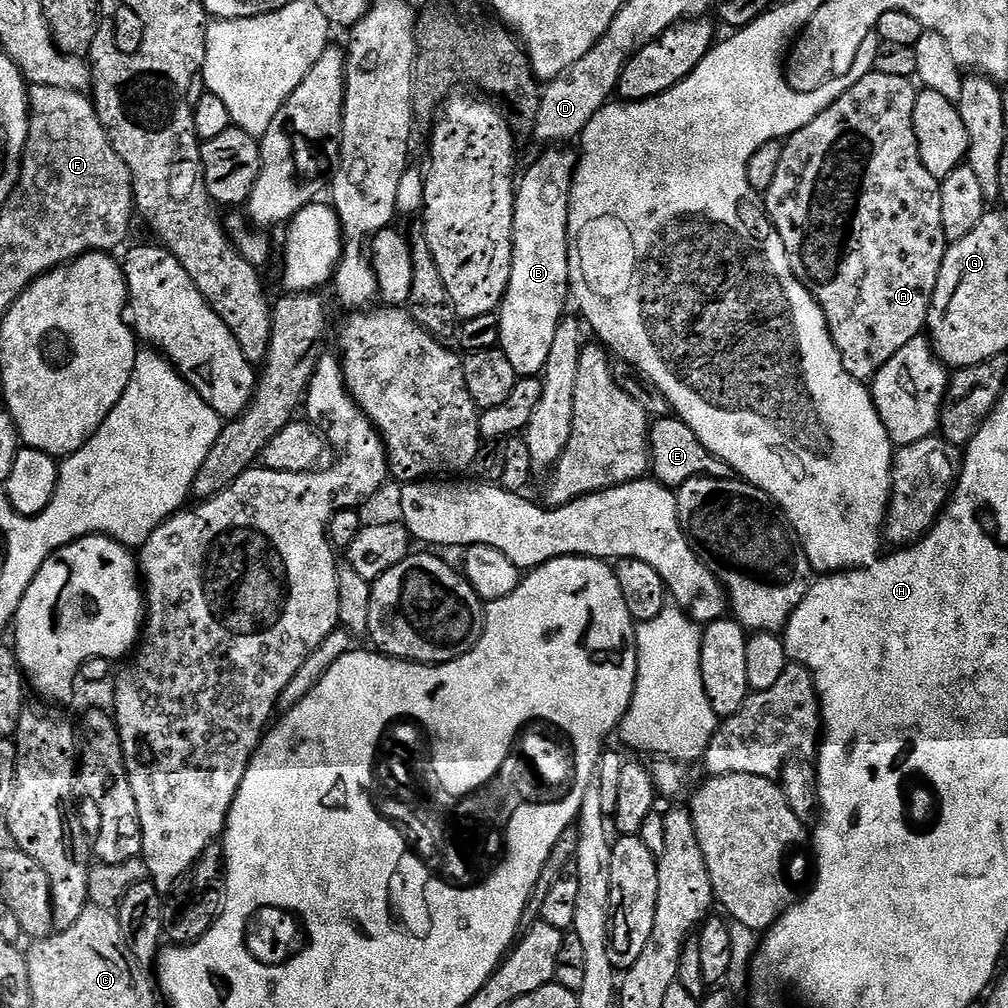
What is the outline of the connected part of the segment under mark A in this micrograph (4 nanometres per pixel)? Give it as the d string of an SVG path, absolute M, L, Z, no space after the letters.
M875 70L854 82L854 86L843 92L829 108L822 110L818 118L787 137L782 162L778 164L778 174L774 174L774 182L770 182L766 193L768 217L772 219L778 234L782 234L782 242L786 242L786 254L790 254L790 266L794 266L794 274L812 290L816 301L824 307L828 328L832 331L832 340L842 354L842 362L850 375L861 382L872 381L882 370L882 366L886 366L886 362L890 362L890 358L894 358L894 354L898 354L898 350L906 346L906 342L925 331L934 290L938 286L938 274L942 270L944 255L949 246L942 224L941 181L934 174L930 174L930 170L926 170L914 130L914 102L917 91L917 85L911 79Z

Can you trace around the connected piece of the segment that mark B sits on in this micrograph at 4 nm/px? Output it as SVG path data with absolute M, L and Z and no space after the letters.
M552 146L533 162L528 168L528 173L521 175L518 180L516 189L516 205L514 206L514 226L512 227L512 273L510 274L510 282L508 289L504 295L504 302L498 309L500 317L500 348L506 353L510 364L514 366L514 370L519 377L536 376L543 373L546 362L549 360L551 343L554 342L554 330L558 330L561 320L566 315L564 303L570 300L570 285L568 282L568 211L570 210L570 202L572 201L572 177L576 174L576 166L578 156L575 151L567 152L567 147Z

